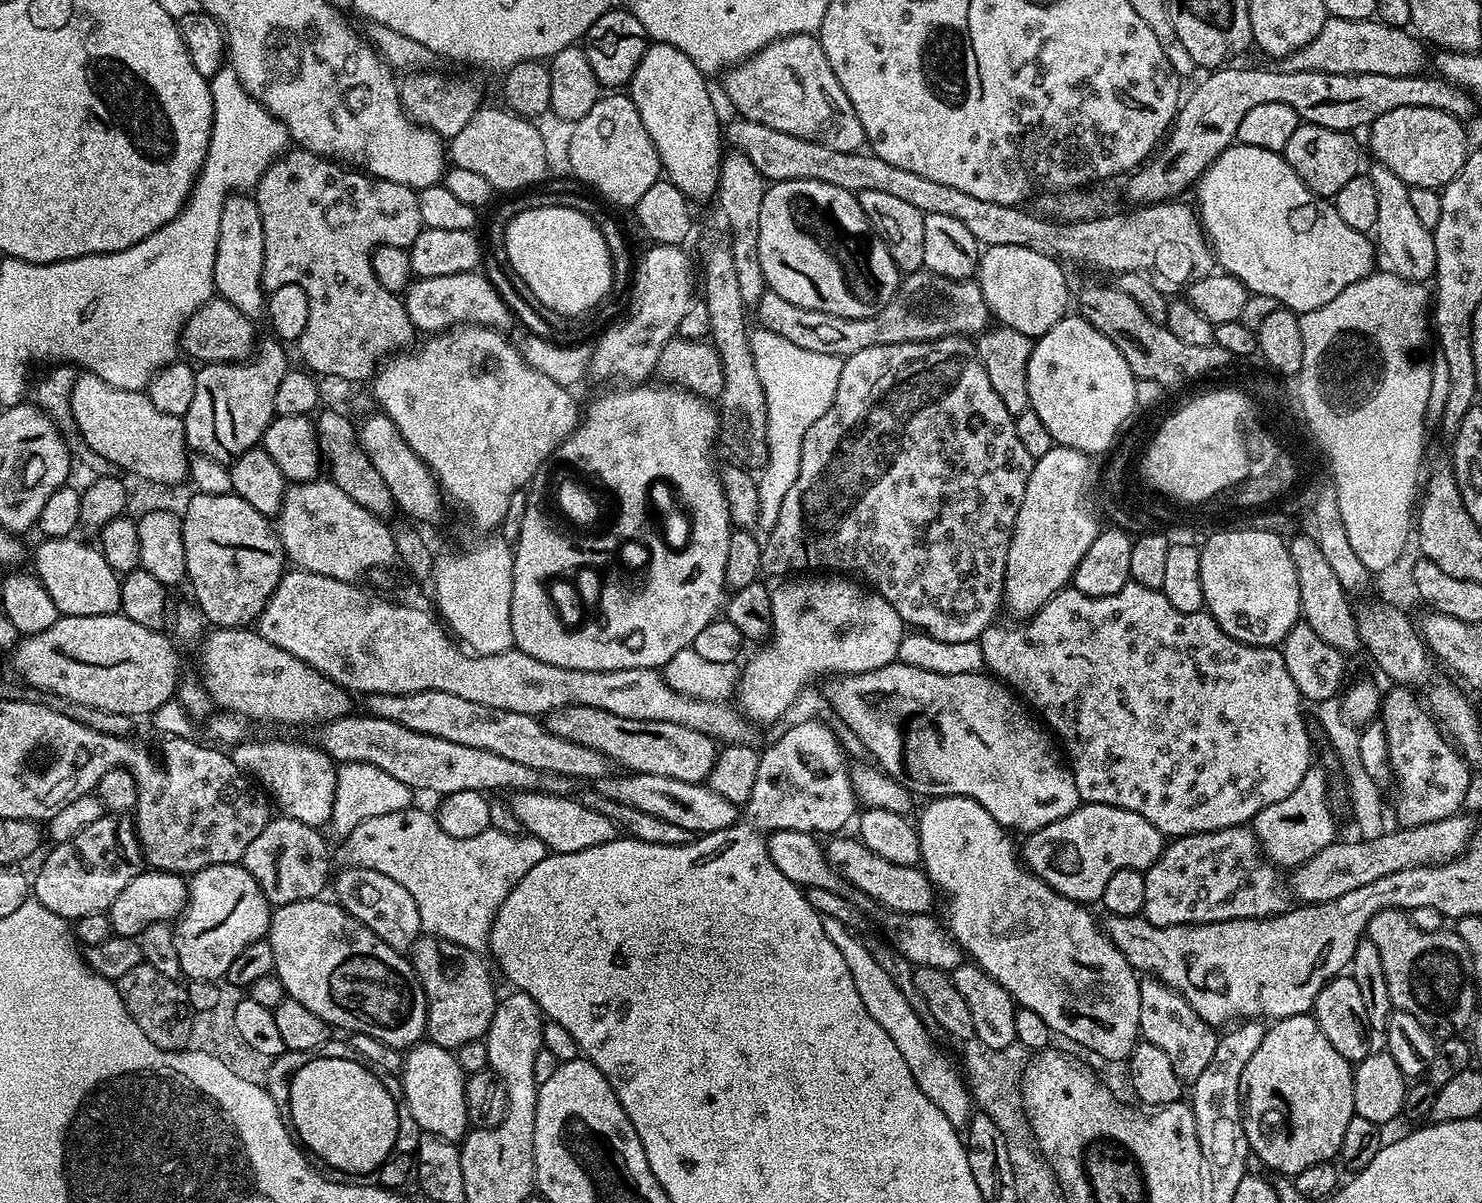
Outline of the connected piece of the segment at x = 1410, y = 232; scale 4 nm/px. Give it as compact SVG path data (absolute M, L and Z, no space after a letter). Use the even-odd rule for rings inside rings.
M1378 163L1367 169L1370 182L1378 194L1378 218L1374 229L1374 240L1381 257L1388 259L1387 267L1397 276L1409 282L1431 281L1436 275L1435 238L1433 229L1422 226L1410 203L1410 185L1402 182L1394 170Z

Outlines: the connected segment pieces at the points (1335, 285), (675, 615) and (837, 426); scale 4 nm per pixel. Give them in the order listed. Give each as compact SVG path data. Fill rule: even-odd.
M1233 143L1196 181L1195 192L1200 226L1208 237L1215 263L1242 281L1249 293L1270 294L1277 305L1291 312L1303 314L1326 306L1346 286L1354 286L1377 267L1378 252L1373 241L1365 233L1346 226L1335 203L1310 198L1306 182L1294 174L1279 152Z
M640 382L635 386L625 387L624 392L608 392L605 396L600 396L589 408L585 407L582 412L582 419L570 435L560 443L556 449L555 458L544 461L535 476L532 478L528 491L528 501L526 502L526 516L523 519L520 536L514 541L515 556L513 558L513 598L510 601L510 626L513 628L513 645L519 651L530 654L530 658L538 658L550 666L562 666L566 670L634 670L635 668L663 669L666 664L679 651L684 648L691 648L694 638L698 638L698 633L703 630L714 619L721 615L720 603L724 600L726 593L726 553L730 551L730 538L734 531L732 515L728 509L728 499L724 493L724 487L720 485L720 477L717 469L712 469L712 443L717 443L720 430L720 417L717 409L707 400L700 396L695 396L687 388L679 386L669 386L664 382Z
M943 336L937 340L927 340L926 342L906 342L905 344L891 344L890 346L866 346L866 350L858 350L858 354L850 354L843 357L843 362L842 378L838 378L838 390L834 394L834 402L830 406L830 410L826 410L826 414L822 418L818 418L818 422L814 422L814 426L810 426L810 430L806 430L806 438L802 442L802 462L798 466L798 478L794 478L794 486L790 486L790 491L786 493L786 498L782 502L782 511L778 514L778 522L774 526L774 530L767 533L766 539L762 544L764 549L762 569L765 573L769 572L772 576L780 576L776 578L788 578L793 574L807 573L809 570L827 570L832 574L856 574L852 572L861 572L869 580L867 583L875 591L879 592L882 598L886 598L886 602L890 602L890 606L894 606L894 610L898 610L898 614L904 620L905 625L946 643L976 640L995 621L992 619L995 618L996 611L1001 611L1002 608L1008 547L1012 541L1012 531L1016 525L1018 510L1022 510L1022 498L1026 498L1026 482L1030 482L1030 470L1034 463L1034 457L1025 450L1022 442L1018 442L1018 430L1016 429L1015 419L1010 414L1010 410L1006 410L1006 406L1002 406L1002 398L998 398L997 392L994 391L994 386L990 386L990 378L986 375L986 366L982 366L982 362L976 353L975 343L969 337Z

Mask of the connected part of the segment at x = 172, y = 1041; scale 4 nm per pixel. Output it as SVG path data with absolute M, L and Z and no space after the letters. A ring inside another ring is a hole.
M143 962L134 966L132 970L123 974L118 981L120 997L134 1022L146 1036L158 1048L165 1052L175 1052L183 1049L192 1032L192 1018L194 1012L188 1004L188 989L180 980L166 978L161 971L154 966Z

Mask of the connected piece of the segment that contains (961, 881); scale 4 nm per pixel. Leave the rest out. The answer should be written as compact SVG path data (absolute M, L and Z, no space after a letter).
M937 796L927 801L928 805L920 812L918 819L918 831L920 833L920 859L922 867L928 873L929 880L937 889L948 895L948 920L946 927L953 940L960 945L965 953L970 955L971 963L983 970L992 980L999 982L1007 992L1012 995L1013 1001L1021 1008L1034 1010L1042 1022L1046 1022L1053 1033L1065 1036L1068 1040L1073 1040L1076 1044L1081 1044L1084 1048L1089 1048L1092 1052L1097 1052L1104 1060L1127 1061L1131 1057L1133 1048L1138 1043L1140 1036L1140 1023L1138 1022L1138 994L1140 993L1141 977L1137 969L1132 967L1132 963L1120 953L1114 946L1114 942L1108 937L1107 931L1103 927L1096 925L1094 917L1088 913L1089 909L1085 905L1066 898L1058 894L1046 882L1039 880L1034 873L1028 871L1018 855L1018 848L1012 845L1012 840L1006 834L1003 824L999 824L996 819L980 805L977 800L971 800L965 796Z

